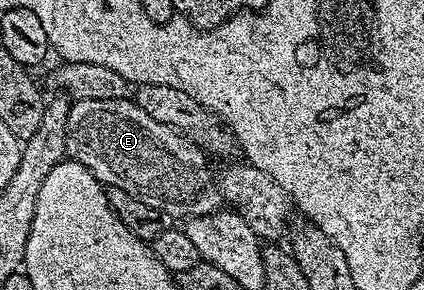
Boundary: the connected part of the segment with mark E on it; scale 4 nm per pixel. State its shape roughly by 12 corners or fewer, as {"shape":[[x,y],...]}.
{"shape":[[130,98],[77,100],[66,155],[180,220],[223,205],[211,159]]}

